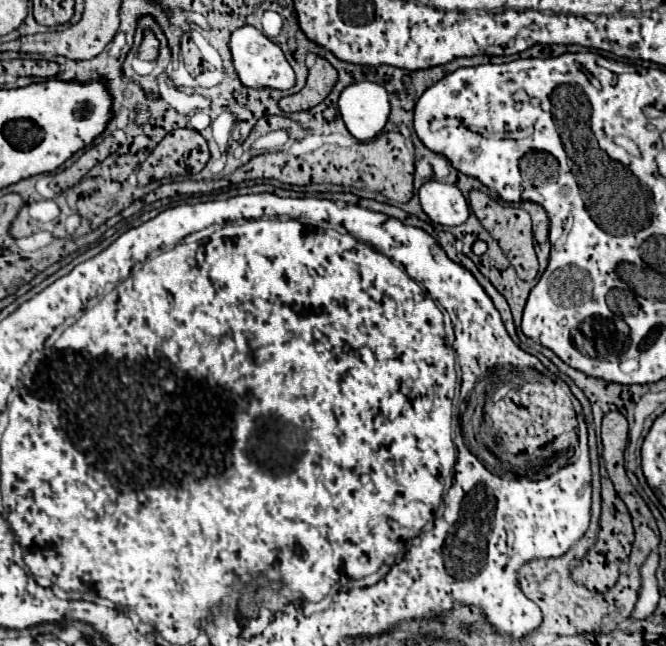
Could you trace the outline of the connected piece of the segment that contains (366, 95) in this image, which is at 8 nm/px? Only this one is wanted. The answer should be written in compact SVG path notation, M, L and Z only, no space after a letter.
M361 81L345 87L339 95L339 113L357 141L377 137L389 117L389 95L385 87Z

